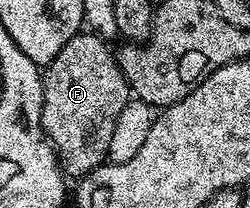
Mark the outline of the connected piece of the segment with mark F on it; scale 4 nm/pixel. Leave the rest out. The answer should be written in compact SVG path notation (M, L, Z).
M92 31L79 32L43 69L41 129L57 154L62 170L73 179L98 169L108 158L115 119L119 119L119 111L131 100L129 84L117 66L114 50L105 45L108 45L106 38Z

